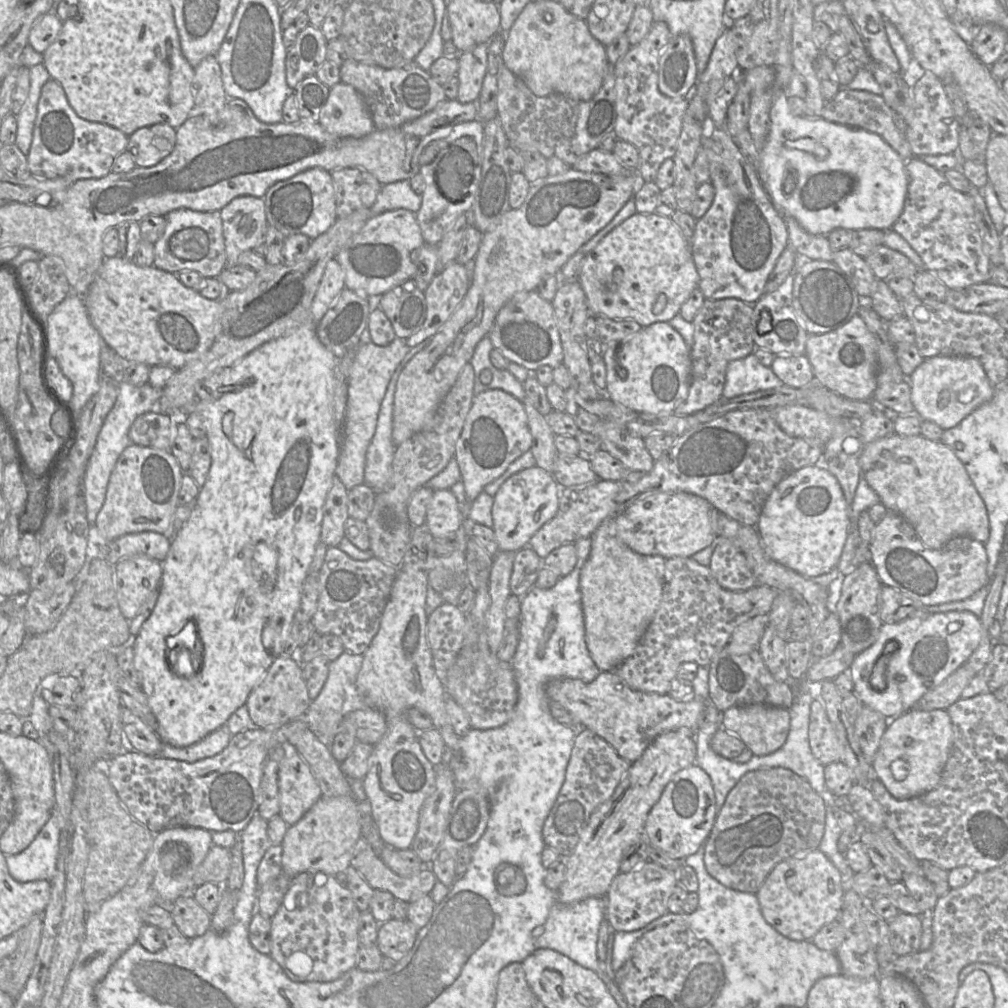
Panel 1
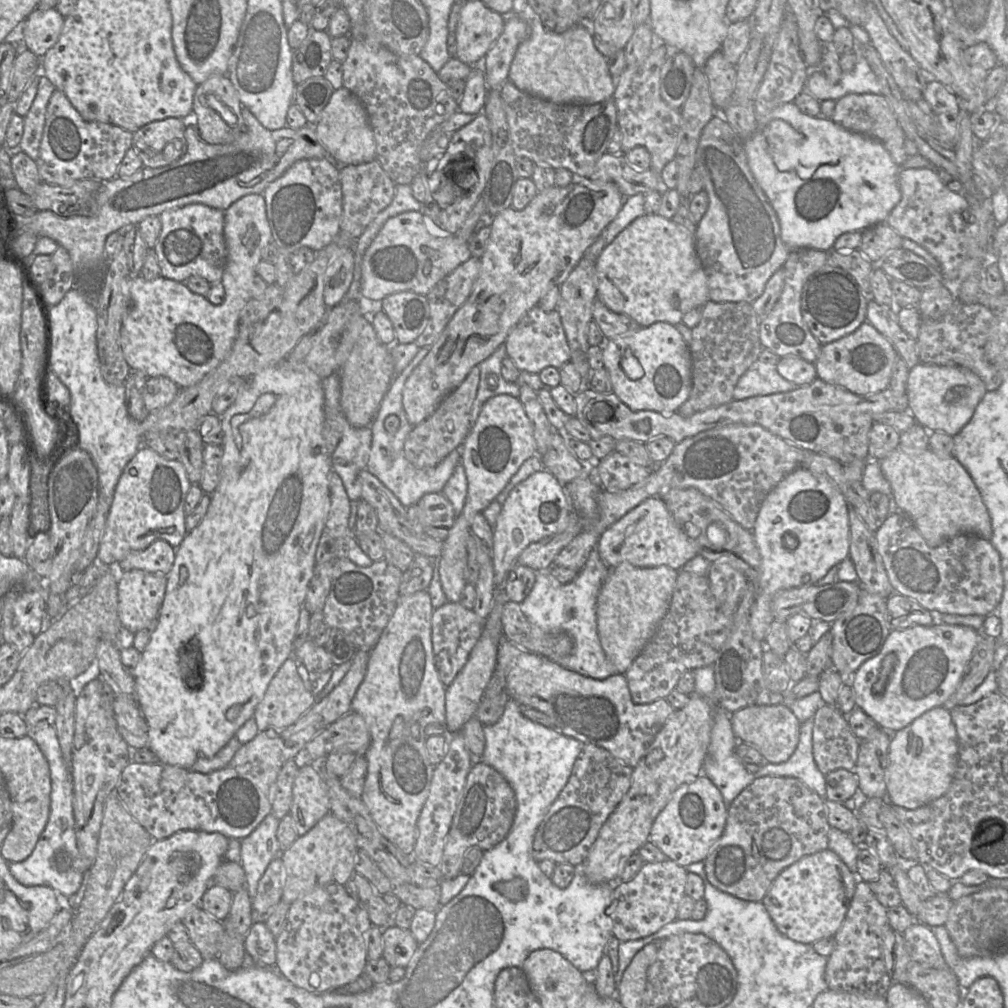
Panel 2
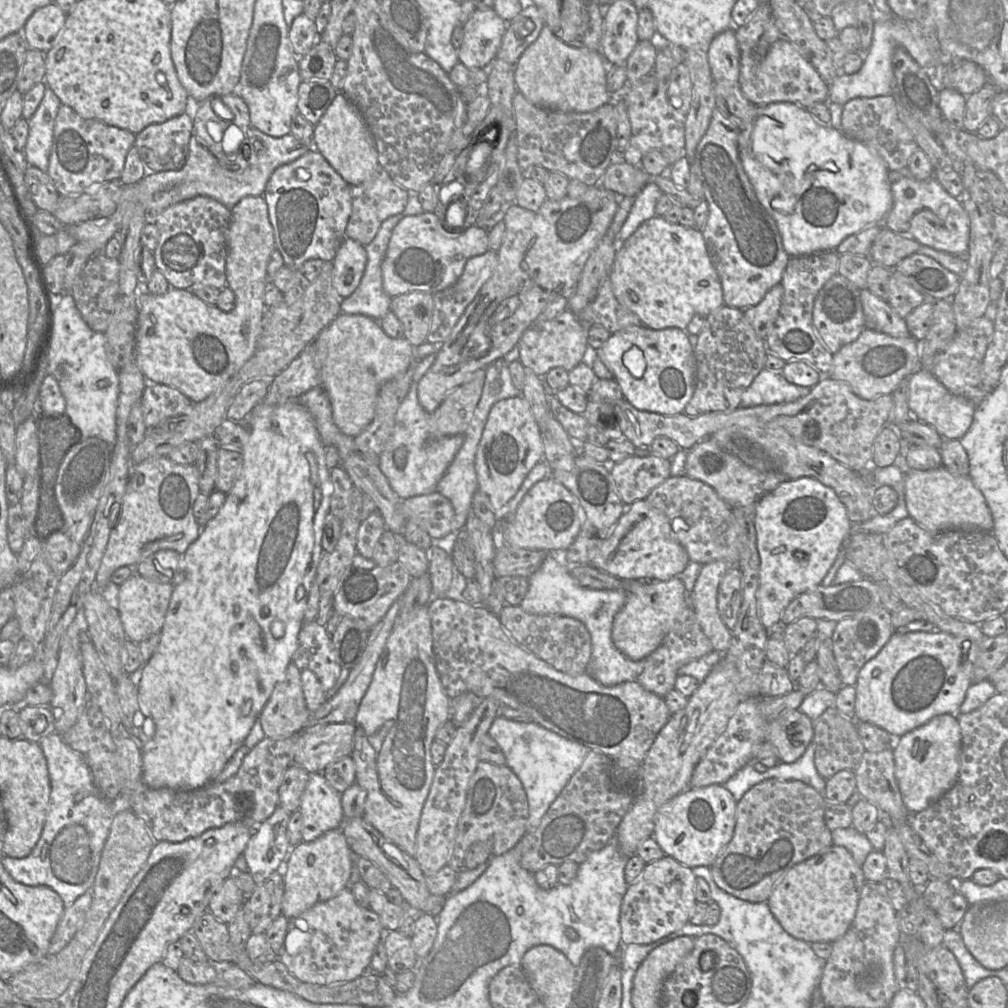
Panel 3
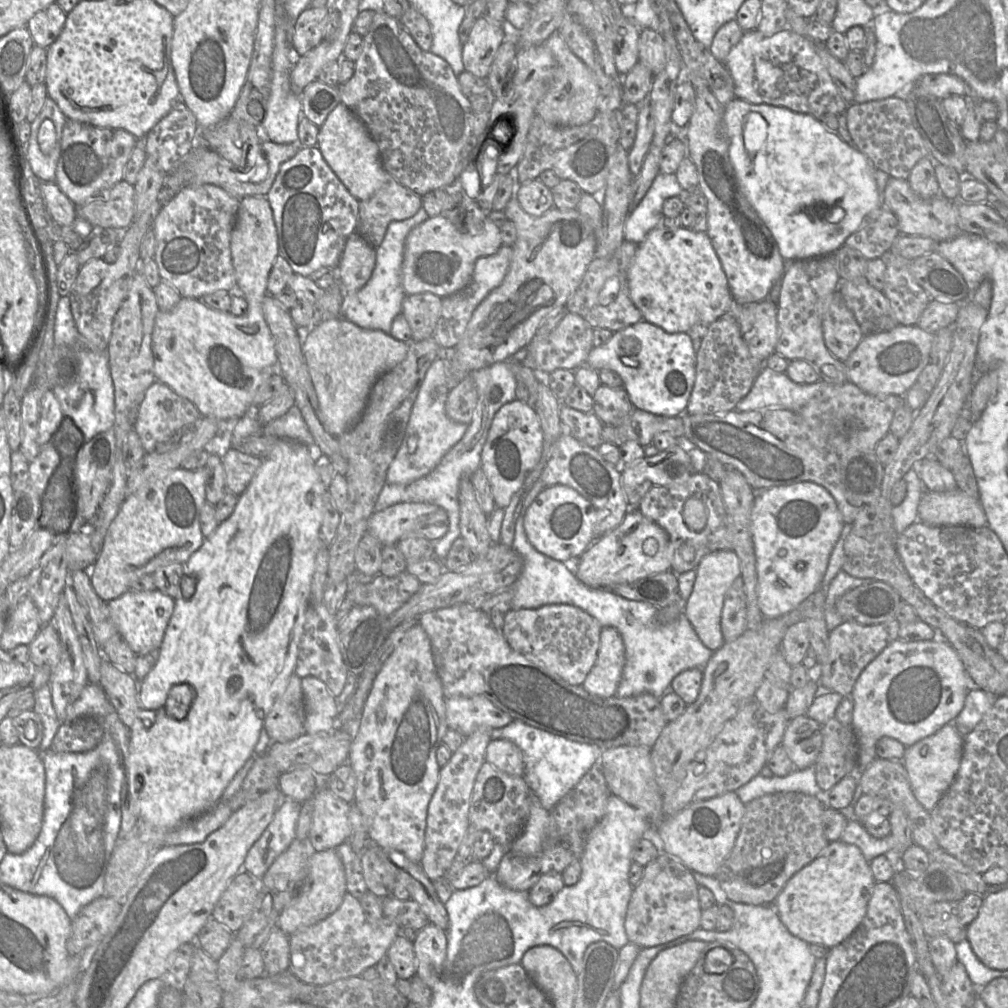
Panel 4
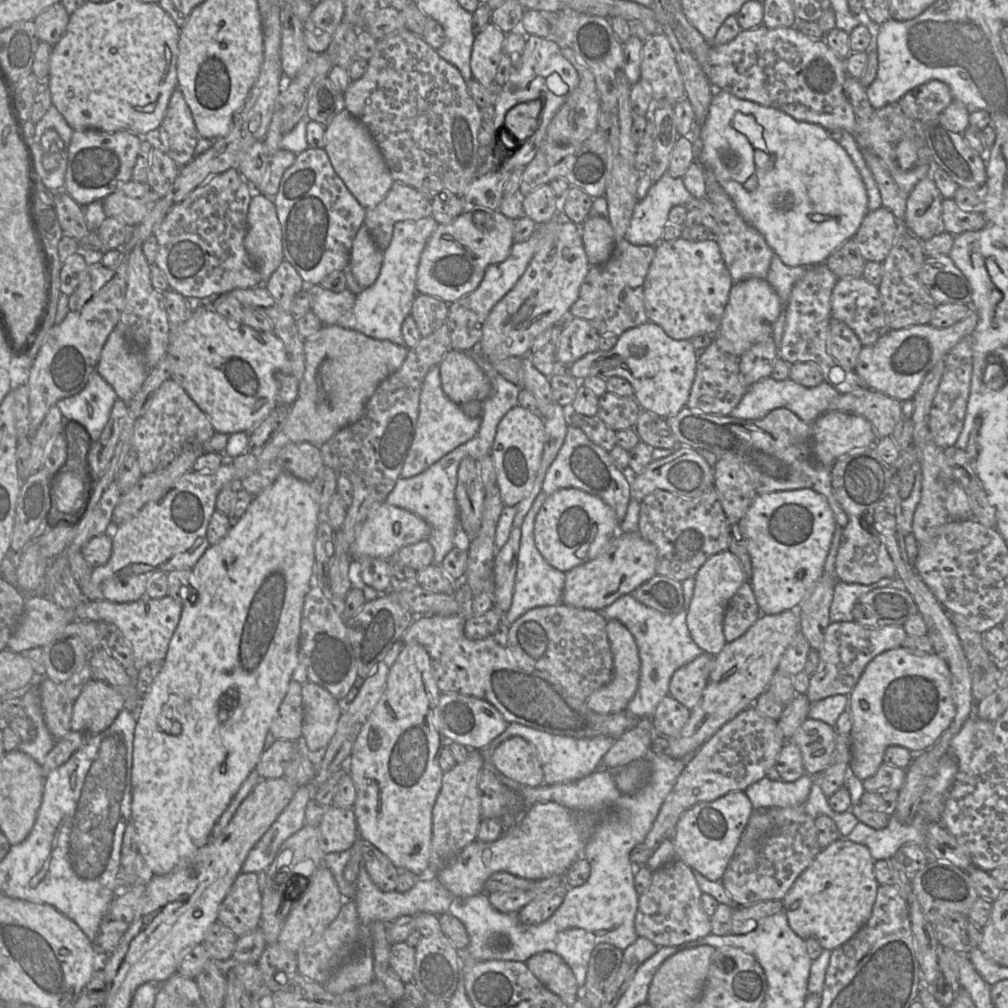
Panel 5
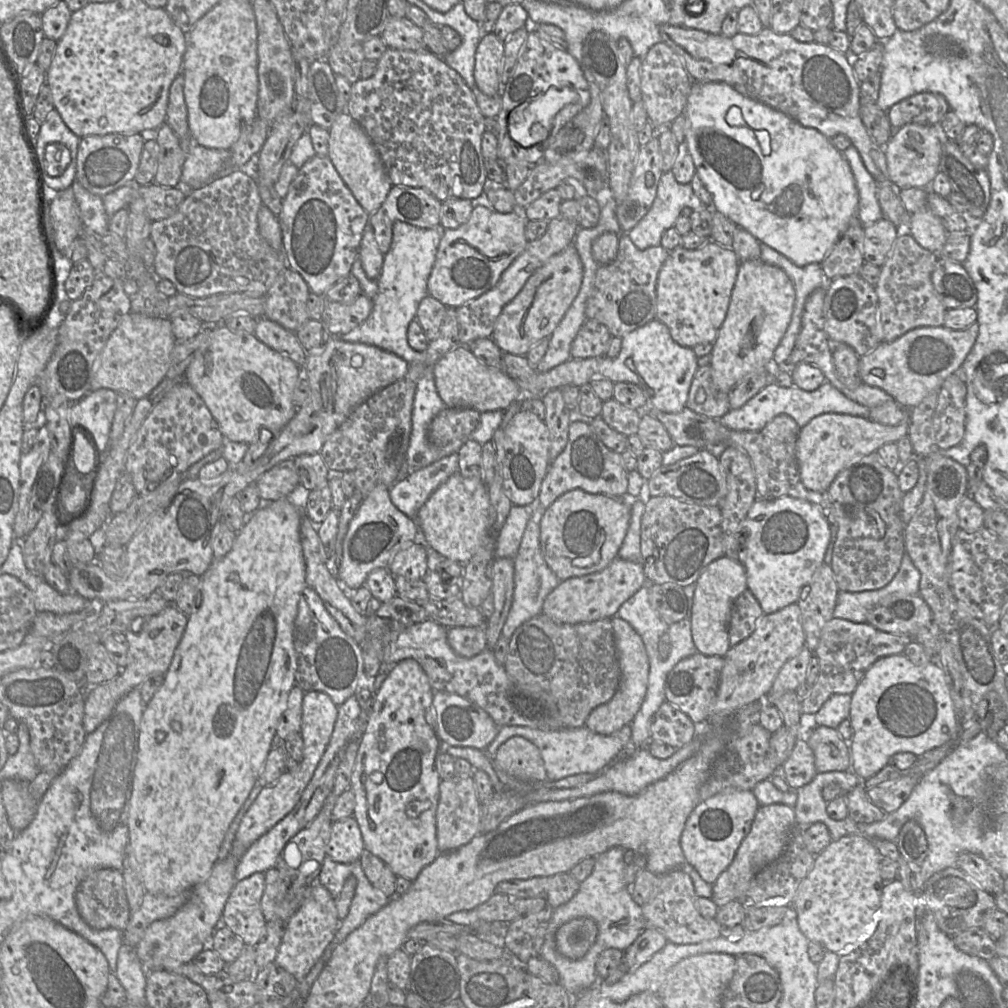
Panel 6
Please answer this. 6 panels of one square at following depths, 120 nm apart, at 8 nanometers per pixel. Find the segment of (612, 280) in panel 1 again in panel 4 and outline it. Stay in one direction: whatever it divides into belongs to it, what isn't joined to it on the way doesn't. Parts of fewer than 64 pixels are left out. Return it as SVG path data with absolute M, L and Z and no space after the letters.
M659 225L639 244L628 271L630 298L643 320L667 333L687 331L697 323L711 324L730 312L734 300L721 262L707 233Z

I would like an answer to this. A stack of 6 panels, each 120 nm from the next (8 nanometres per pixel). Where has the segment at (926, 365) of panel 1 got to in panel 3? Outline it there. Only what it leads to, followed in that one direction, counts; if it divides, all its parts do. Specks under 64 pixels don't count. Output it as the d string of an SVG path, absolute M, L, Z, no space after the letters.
M918 367L908 380L908 406L915 419L932 426L944 439L960 440L969 430L976 404L945 388L929 371Z

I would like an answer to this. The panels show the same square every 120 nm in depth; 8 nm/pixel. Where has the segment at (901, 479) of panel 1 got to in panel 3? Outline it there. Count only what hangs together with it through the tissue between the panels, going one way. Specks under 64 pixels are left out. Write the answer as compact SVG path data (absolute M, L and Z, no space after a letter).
M944 466L927 471L907 470L905 502L909 517L932 535L948 530L992 533L994 522L983 494L970 476L953 475Z

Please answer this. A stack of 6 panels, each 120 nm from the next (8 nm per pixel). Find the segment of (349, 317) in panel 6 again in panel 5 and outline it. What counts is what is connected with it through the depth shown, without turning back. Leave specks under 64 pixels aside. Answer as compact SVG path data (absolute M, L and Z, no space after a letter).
M304 283L303 290L308 293L311 310L324 325L338 324L341 317L353 308L356 300L356 294L348 289L345 289L340 293L335 293L321 287L320 285L306 285Z

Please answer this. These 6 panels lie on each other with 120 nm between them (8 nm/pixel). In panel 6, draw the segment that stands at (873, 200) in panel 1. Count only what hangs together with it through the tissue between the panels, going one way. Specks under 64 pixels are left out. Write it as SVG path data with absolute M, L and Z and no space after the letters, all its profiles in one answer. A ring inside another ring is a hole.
M694 81L691 86L684 115L686 117L685 140L693 158L696 172L712 197L714 210L725 215L737 226L744 228L760 243L770 246L787 257L795 265L803 267L812 263L821 264L828 252L847 229L852 219L857 216L859 202L859 194L850 165L843 153L834 147L831 139L827 138L814 128L802 126L781 111L744 96L725 82ZM761 129L768 131L770 136L771 152L768 156L763 155L760 143L756 136Z

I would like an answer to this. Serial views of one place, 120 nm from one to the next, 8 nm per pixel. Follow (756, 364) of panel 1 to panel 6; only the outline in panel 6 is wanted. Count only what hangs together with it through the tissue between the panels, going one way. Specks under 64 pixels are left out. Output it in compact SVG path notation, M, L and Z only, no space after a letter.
M775 382L768 384L754 397L738 409L730 409L718 419L729 429L738 431L759 431L774 417L780 414L791 416L800 428L807 425L814 417L824 413L839 413L869 418L870 408L861 405L835 388L830 382L823 383L814 391L805 391L793 384L790 387L780 387Z

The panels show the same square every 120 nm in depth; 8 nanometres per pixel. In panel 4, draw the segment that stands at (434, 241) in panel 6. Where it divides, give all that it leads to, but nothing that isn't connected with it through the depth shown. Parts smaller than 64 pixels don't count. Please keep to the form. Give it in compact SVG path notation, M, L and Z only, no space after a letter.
M421 207L413 217L402 221L392 221L389 224L382 243L376 248L376 264L370 279L356 292L345 293L340 308L340 317L364 329L390 333L394 318L401 314L402 302L406 296L402 286L405 241L410 231L428 218L429 215Z

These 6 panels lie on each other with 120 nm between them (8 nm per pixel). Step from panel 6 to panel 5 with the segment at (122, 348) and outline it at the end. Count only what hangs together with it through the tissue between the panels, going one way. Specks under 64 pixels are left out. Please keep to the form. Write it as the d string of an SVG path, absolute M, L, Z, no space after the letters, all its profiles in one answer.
M116 325L104 344L96 371L113 387L118 398L128 403L149 370L142 354L129 345L121 327Z

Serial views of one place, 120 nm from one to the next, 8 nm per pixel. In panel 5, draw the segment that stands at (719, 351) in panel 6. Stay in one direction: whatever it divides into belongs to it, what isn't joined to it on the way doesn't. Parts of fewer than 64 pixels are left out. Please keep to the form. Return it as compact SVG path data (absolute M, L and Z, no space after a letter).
M748 278L734 283L729 293L720 329L715 335L715 342L722 351L740 358L754 344L772 335L780 312L779 296L766 279Z

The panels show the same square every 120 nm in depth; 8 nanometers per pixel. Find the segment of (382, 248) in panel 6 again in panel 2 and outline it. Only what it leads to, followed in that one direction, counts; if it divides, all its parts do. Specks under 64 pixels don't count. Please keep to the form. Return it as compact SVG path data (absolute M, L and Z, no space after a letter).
M376 159L359 165L339 166L339 171L343 195L339 234L346 234L356 241L371 221L390 205L395 195L396 184Z

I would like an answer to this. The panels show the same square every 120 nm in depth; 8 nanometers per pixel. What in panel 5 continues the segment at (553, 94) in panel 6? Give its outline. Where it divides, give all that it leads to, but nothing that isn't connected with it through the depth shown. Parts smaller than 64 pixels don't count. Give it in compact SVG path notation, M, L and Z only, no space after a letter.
M542 99L515 105L506 113L503 132L515 143L525 141L535 133L540 123L542 107Z

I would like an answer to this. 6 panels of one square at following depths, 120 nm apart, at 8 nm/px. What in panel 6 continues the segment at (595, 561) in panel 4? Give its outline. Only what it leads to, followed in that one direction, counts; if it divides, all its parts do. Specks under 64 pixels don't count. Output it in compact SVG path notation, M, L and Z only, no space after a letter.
M616 557L601 571L560 581L545 599L542 614L562 624L611 619L617 615L620 606L647 583L643 563Z

